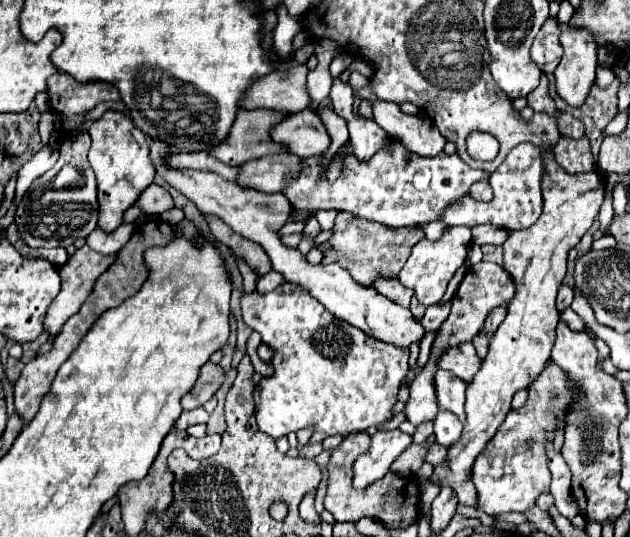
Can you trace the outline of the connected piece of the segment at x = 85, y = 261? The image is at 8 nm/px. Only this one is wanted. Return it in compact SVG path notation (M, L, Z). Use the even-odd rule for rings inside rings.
M82 246L82 248L78 248L78 250L70 256L70 260L68 260L62 268L58 268L58 274L60 274L60 278L62 278L62 290L60 290L60 294L54 298L52 306L48 306L48 314L46 314L46 318L44 318L44 332L46 332L48 336L54 338L54 334L60 334L64 322L66 322L72 314L76 314L76 310L80 310L80 306L86 302L86 298L88 298L88 294L90 294L90 290L92 290L96 278L108 270L108 266L114 262L114 256L116 256L116 254L104 256L104 254L98 254L98 252L90 250L88 246Z

